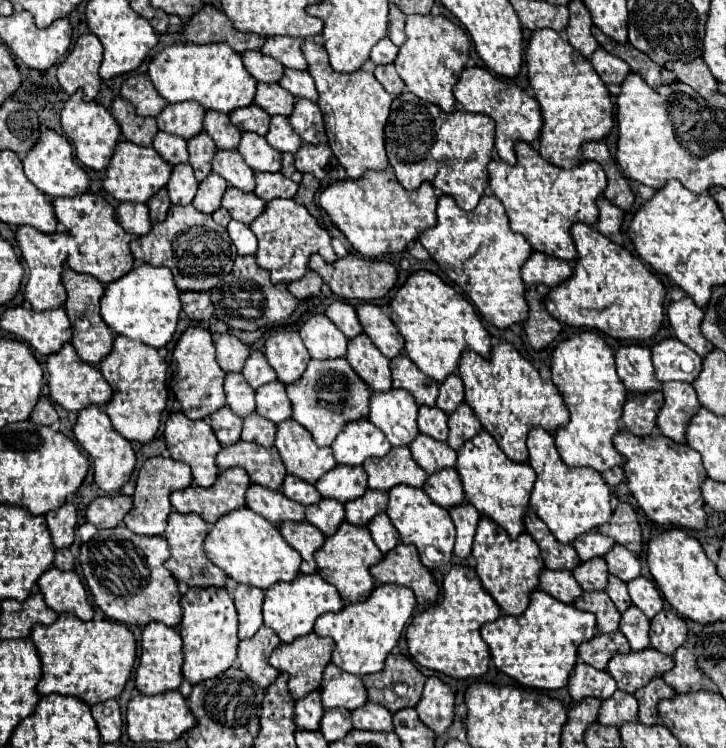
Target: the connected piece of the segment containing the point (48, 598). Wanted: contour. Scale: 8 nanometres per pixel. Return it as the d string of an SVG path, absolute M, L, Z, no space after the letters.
M51 567L39 577L39 591L45 603L57 613L73 613L81 621L93 619L93 603L75 571L61 571Z

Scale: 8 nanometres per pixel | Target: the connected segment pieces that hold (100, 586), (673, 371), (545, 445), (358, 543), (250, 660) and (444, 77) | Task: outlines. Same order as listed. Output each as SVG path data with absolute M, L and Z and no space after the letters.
M119 525L113 529L101 529L89 543L83 543L79 563L93 601L109 619L141 627L151 621L177 627L183 611L177 581L163 567L169 555L169 543L163 537L133 535L125 525Z
M663 339L653 349L653 365L659 381L693 383L701 373L703 359L679 339Z
M535 427L527 439L529 447L529 465L537 473L537 481L531 493L531 509L539 519L545 521L549 531L561 543L571 543L583 533L597 529L611 519L611 493L603 477L589 467L565 467L561 463L561 455L557 455L557 447L553 443L553 435L541 427Z
M345 521L337 529L335 535L325 539L323 549L315 557L317 557L317 565L319 565L319 575L327 583L337 587L341 599L345 603L359 603L359 601L365 601L365 597L369 597L371 591L375 589L375 581L373 581L369 569L383 559L383 553L373 543L367 527L357 527L357 525L351 525Z
M265 625L253 637L239 643L239 669L263 689L267 689L279 675L279 671L269 665L269 655L279 643L281 641L275 631Z
M409 15L405 25L407 41L401 45L395 67L407 89L433 105L439 105L441 111L455 111L455 95L453 87L459 81L461 71L469 59L469 37L467 33L449 21L443 15Z

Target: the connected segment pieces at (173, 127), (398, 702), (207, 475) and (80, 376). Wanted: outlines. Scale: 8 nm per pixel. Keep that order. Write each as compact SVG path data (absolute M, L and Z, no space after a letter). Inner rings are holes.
M183 101L167 105L157 117L157 125L159 131L189 139L203 131L203 117L205 109L197 101Z
M389 655L385 669L365 675L363 683L367 687L369 701L381 703L391 713L397 713L399 709L415 707L421 699L425 677L405 655ZM397 685L407 685L407 691L399 693Z
M171 413L165 425L165 441L171 451L171 457L187 463L193 469L193 483L199 487L211 487L219 475L215 455L221 451L221 443L217 441L211 425L207 421L193 421L183 413Z
M71 343L63 345L63 349L55 355L47 357L47 371L49 371L49 389L51 389L51 399L61 405L67 411L79 413L81 409L89 407L89 405L97 405L101 409L105 409L105 405L109 403L111 395L111 387L109 383L103 379L99 367L95 369L89 363L83 363L81 357L77 355L75 347Z

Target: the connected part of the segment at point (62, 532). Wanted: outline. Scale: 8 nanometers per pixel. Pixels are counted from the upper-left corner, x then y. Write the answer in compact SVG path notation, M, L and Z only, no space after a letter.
M65 503L63 507L49 511L47 515L47 525L51 531L53 545L57 549L71 547L75 541L75 529L77 529L77 509L73 503Z

